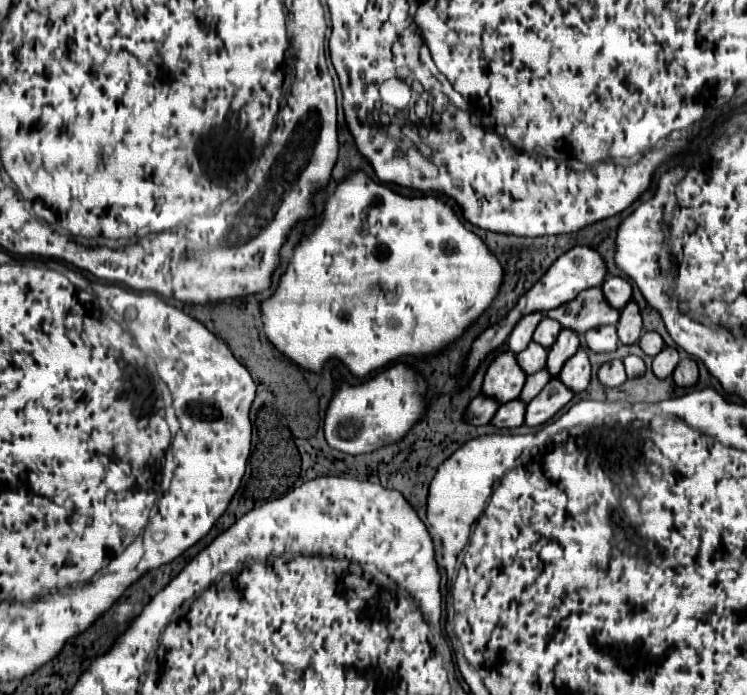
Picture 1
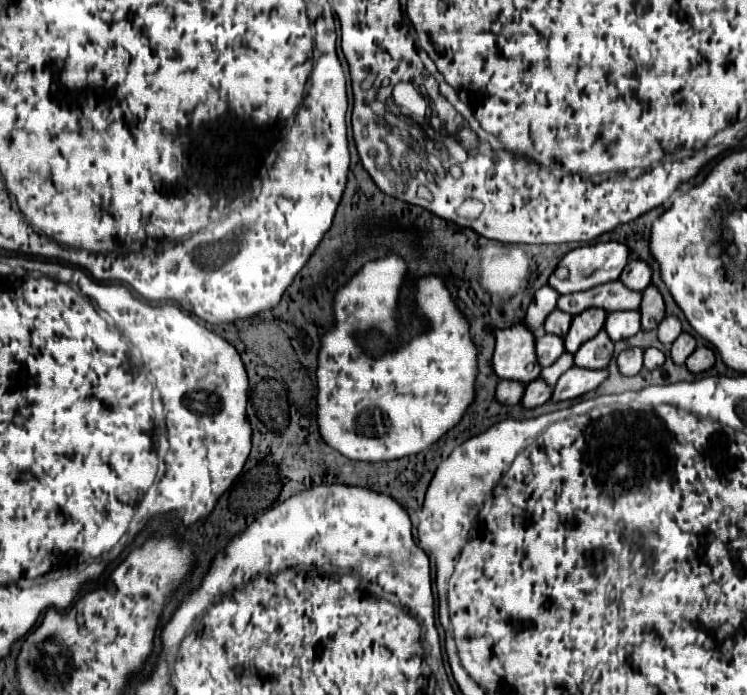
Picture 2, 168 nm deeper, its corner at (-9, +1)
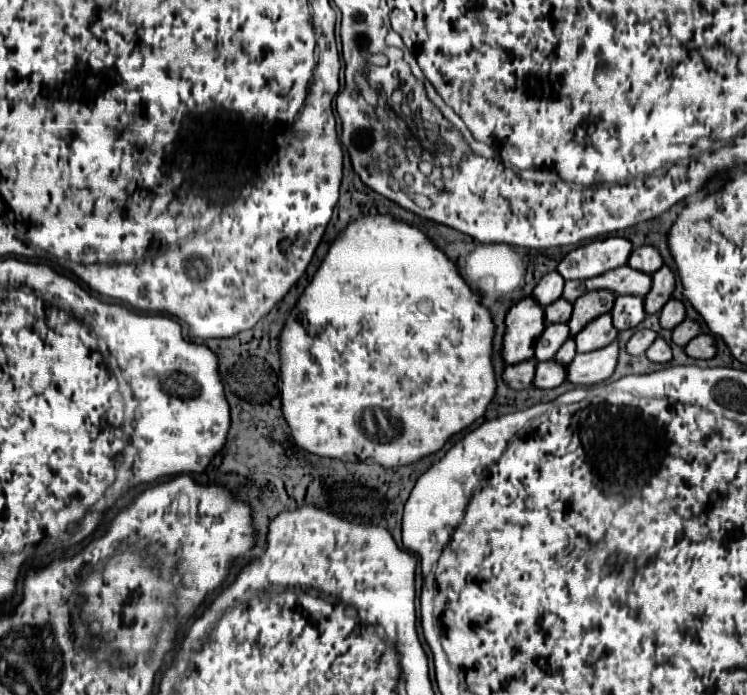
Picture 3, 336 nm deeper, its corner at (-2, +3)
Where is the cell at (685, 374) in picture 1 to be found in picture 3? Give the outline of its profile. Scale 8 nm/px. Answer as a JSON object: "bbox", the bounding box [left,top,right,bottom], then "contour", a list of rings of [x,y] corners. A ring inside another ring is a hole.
{"bbox":[684,335,716,359],"contour":[[[698,335],[684,347],[684,351],[688,357],[694,359],[712,359],[716,355],[716,345],[710,335]]]}

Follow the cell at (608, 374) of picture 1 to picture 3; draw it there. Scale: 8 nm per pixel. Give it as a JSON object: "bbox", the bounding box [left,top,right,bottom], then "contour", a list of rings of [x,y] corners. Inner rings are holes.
{"bbox":[626,329,656,357],"contour":[[[642,329],[642,331],[636,331],[630,341],[626,343],[626,353],[636,357],[636,355],[642,355],[656,339],[656,333],[650,331],[650,329]]]}

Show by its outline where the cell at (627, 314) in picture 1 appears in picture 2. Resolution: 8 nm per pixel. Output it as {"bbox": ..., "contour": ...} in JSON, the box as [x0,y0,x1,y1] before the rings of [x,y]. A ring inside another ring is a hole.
{"bbox":[639,285,665,329],"contour":[[[649,285],[645,289],[639,311],[641,311],[643,329],[657,329],[657,325],[665,317],[665,301],[663,301],[663,297],[655,285]]]}

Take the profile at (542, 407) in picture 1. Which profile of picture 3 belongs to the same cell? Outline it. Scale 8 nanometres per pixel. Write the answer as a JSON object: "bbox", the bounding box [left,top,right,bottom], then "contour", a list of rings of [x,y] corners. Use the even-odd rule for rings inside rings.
{"bbox":[566,343,618,385],"contour":[[[610,343],[592,353],[578,353],[566,367],[566,381],[574,385],[596,385],[606,381],[618,361],[618,343]]]}

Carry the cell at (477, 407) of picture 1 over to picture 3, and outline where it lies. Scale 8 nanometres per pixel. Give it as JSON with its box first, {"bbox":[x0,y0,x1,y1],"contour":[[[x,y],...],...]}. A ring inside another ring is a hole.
{"bbox":[502,359,536,391],"contour":[[[536,359],[518,363],[518,365],[508,365],[502,373],[502,379],[508,387],[512,387],[516,391],[522,391],[522,389],[530,387],[532,377],[534,377],[534,367],[536,367]]]}

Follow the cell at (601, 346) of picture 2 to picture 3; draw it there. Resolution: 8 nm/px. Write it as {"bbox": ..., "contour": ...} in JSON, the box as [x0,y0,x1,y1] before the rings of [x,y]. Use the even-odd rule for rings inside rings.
{"bbox":[576,313,618,353],"contour":[[[604,313],[602,317],[594,319],[592,323],[588,323],[576,337],[576,351],[578,353],[590,353],[596,349],[602,349],[606,345],[610,345],[616,339],[618,331],[612,325],[612,317],[610,313]]]}

